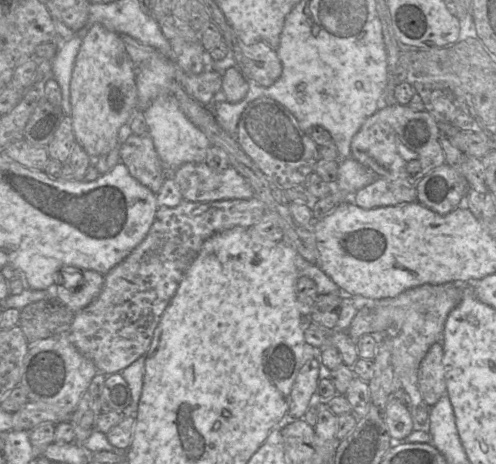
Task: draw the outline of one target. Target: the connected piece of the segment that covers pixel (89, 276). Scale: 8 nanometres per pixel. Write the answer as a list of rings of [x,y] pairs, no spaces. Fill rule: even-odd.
[[[71,267],[68,269],[72,272],[64,273],[66,279],[64,286],[57,279],[52,292],[53,296],[77,313],[98,297],[104,285],[104,275],[94,270],[79,270]],[[80,276],[82,277],[80,285],[74,288],[73,284],[80,279]]]

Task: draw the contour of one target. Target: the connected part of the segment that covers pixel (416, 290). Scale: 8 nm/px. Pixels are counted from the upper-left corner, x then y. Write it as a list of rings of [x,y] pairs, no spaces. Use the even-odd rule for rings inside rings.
[[[446,283],[441,285],[424,284],[408,289],[396,297],[384,299],[365,299],[355,298],[359,307],[378,306],[378,307],[399,307],[405,311],[399,335],[389,337],[378,335],[386,344],[391,354],[391,363],[396,376],[396,383],[408,394],[408,409],[412,415],[415,429],[428,430],[430,407],[425,403],[418,386],[418,371],[420,364],[427,354],[430,347],[441,342],[446,319],[451,310],[461,299],[461,289],[463,285],[459,283]]]

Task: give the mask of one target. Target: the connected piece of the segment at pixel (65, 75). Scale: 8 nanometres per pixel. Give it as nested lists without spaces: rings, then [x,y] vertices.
[[[74,37],[62,41],[52,61],[52,77],[57,81],[62,92],[61,108],[64,115],[71,116],[70,82],[82,40]]]

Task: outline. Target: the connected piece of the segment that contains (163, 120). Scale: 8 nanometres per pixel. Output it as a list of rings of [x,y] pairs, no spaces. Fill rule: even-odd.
[[[173,94],[159,95],[144,111],[144,115],[148,125],[148,135],[152,138],[166,171],[172,173],[188,162],[205,162],[211,144],[206,135],[183,113]]]

